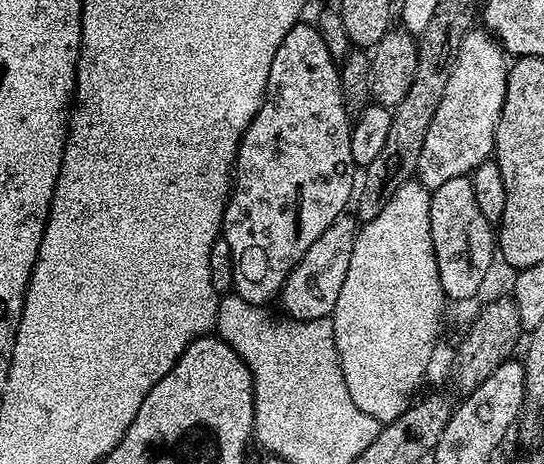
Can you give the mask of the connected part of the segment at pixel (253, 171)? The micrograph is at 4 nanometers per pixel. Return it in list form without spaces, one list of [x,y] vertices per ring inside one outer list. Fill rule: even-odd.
[[[299,23],[284,35],[284,43],[280,43],[280,51],[276,51],[276,59],[272,59],[272,71],[268,71],[268,83],[266,84],[266,94],[262,100],[260,111],[248,123],[244,131],[242,141],[238,144],[238,154],[234,160],[234,171],[232,174],[232,188],[229,197],[226,198],[226,210],[222,216],[221,240],[228,243],[232,251],[232,263],[234,264],[234,288],[233,292],[243,297],[248,303],[265,306],[265,301],[270,301],[281,294],[292,270],[304,259],[305,252],[308,251],[312,243],[319,239],[326,228],[331,227],[334,220],[347,212],[346,204],[351,204],[356,193],[356,177],[354,172],[356,166],[352,159],[352,143],[350,142],[350,130],[352,128],[352,118],[344,107],[342,98],[342,88],[340,87],[340,65],[334,61],[329,54],[327,44],[321,39],[321,31],[317,24]]]

